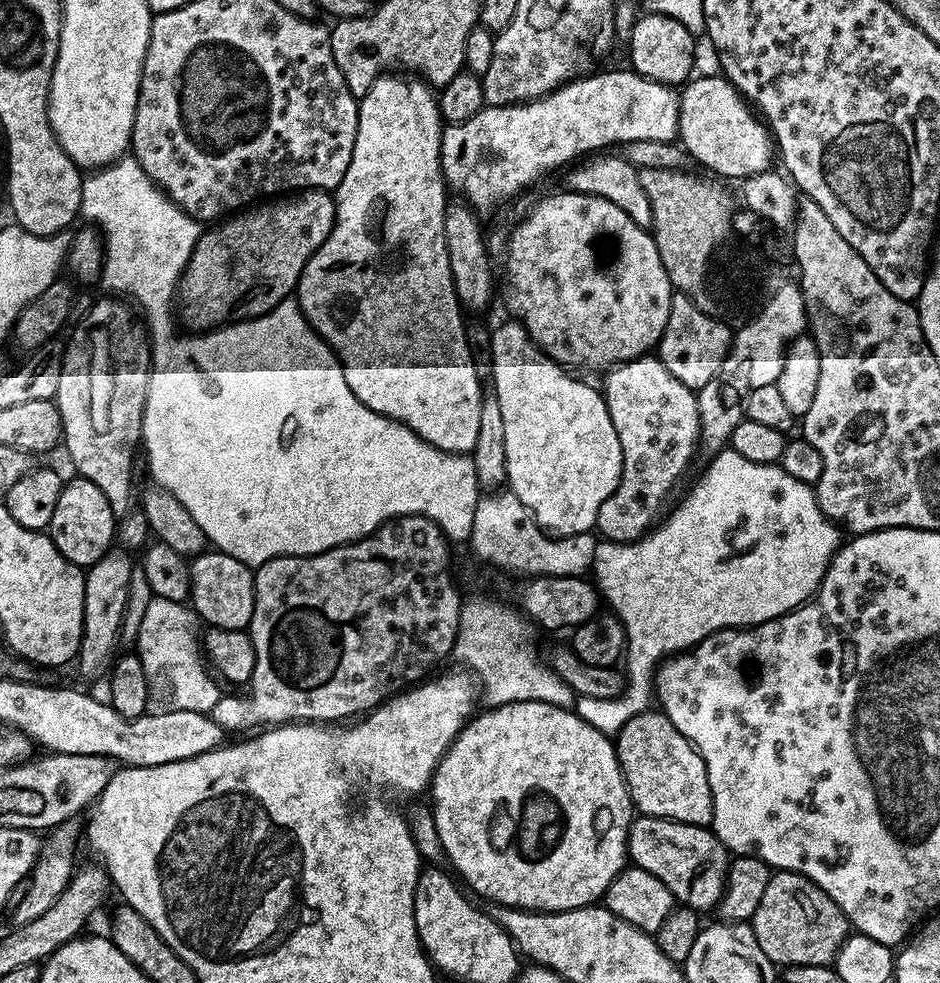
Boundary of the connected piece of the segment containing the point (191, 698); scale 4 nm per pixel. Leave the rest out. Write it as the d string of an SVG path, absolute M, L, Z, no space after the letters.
M152 596L147 602L142 622L139 623L134 646L138 648L136 649L136 655L142 662L142 666L145 667L148 678L153 681L158 679L166 680L173 707L194 710L195 713L207 715L222 699L222 692L220 692L217 684L208 674L209 669L202 653L198 632L196 636L194 630L194 622L196 623L195 615L185 603L174 599L162 598L161 596Z

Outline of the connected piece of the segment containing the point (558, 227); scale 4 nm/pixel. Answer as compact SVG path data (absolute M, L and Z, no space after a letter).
M567 190L556 192L553 196L538 201L533 206L532 213L513 230L512 237L508 240L508 261L504 264L504 304L512 311L511 315L523 324L537 348L541 348L551 360L555 360L561 366L571 366L573 369L607 369L609 366L623 364L625 360L637 360L638 357L651 353L659 345L660 336L666 330L673 295L672 283L662 266L662 258L658 254L658 246L651 231L639 228L628 215L618 210L618 206L614 206L614 202L606 198Z

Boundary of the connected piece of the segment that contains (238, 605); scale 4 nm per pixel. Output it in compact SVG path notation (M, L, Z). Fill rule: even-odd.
M205 550L191 561L190 571L192 574L192 590L190 593L190 604L195 615L205 620L205 625L214 628L225 628L226 630L244 630L251 625L254 614L254 602L256 601L256 581L254 572L249 565L238 562L230 554L219 550Z

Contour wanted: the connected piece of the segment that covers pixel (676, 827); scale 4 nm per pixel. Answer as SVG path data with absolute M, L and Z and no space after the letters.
M637 815L628 827L628 860L635 867L654 874L683 907L715 909L724 897L730 853L711 827Z

